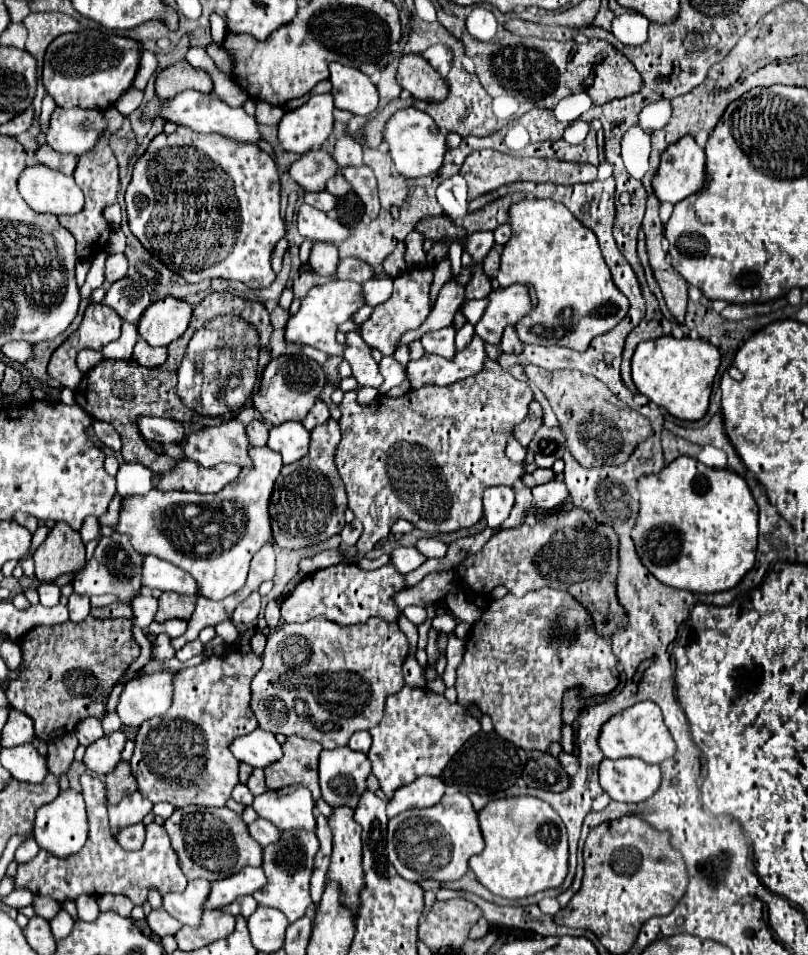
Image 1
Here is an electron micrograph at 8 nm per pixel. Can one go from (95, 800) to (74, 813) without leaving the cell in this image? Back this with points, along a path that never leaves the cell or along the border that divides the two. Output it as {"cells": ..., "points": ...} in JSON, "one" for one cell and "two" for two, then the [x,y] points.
{"cells":"two","points":[[76,853],[86,844],[89,833],[87,811],[85,810],[85,801],[81,793]]}

